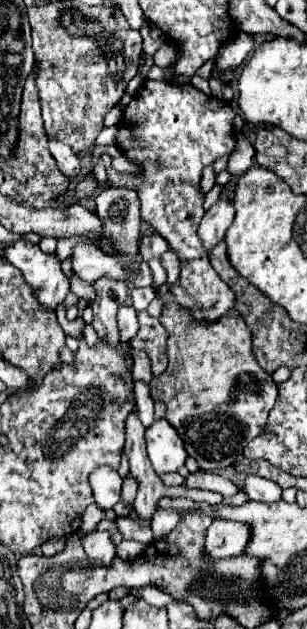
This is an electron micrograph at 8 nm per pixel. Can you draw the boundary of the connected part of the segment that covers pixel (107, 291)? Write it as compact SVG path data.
M101 277L93 283L95 289L95 301L91 305L93 309L93 329L101 339L107 339L111 343L117 341L117 309L127 303L129 289L123 281L113 281L109 277Z

